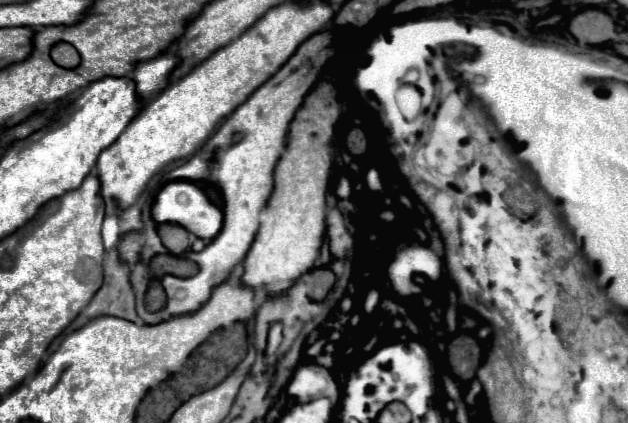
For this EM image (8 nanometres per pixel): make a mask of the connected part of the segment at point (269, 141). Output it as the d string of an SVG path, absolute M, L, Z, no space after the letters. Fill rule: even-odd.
M332 30L318 32L318 34L310 36L308 40L304 40L300 44L300 48L294 52L294 56L274 76L270 76L258 90L254 90L250 94L250 98L232 116L228 116L224 120L224 124L216 130L216 134L188 162L184 162L182 166L178 166L166 174L168 182L172 182L172 180L208 180L210 184L216 184L218 190L222 192L224 220L222 220L222 230L212 238L210 244L206 244L198 252L194 252L194 250L184 252L186 258L190 258L198 264L198 272L194 276L178 278L172 274L164 274L160 278L160 284L168 296L168 304L166 304L166 308L162 308L156 314L148 314L146 304L144 304L148 282L150 282L148 264L156 254L166 254L168 248L162 244L156 224L152 220L146 222L142 260L130 272L130 282L132 282L134 294L136 294L136 312L144 320L144 324L160 324L174 316L186 316L186 314L196 312L198 308L202 308L208 302L212 290L218 284L226 282L226 278L234 272L234 268L244 260L244 254L250 250L256 230L260 226L260 212L264 210L264 206L272 194L272 186L274 186L272 172L274 172L274 166L276 166L280 154L284 152L290 122L294 118L294 112L300 108L304 96L316 82L318 72L322 68L322 60L326 56L326 48L330 46L330 42L332 42ZM236 132L242 132L244 140L234 142L232 136ZM212 154L218 154L218 160L220 160L220 168L216 168L216 170L208 170L208 160L212 158Z

